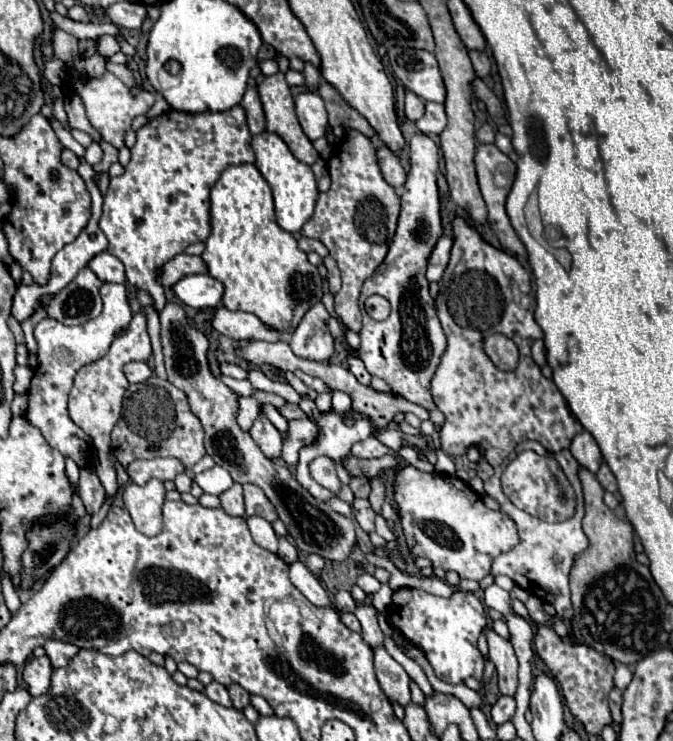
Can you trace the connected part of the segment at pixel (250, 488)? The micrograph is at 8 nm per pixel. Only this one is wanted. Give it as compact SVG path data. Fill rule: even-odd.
M245 484L243 488L243 496L245 496L245 516L261 516L267 522L275 522L277 510L275 506L269 502L269 498L263 494L263 490L259 490L259 486L255 484Z

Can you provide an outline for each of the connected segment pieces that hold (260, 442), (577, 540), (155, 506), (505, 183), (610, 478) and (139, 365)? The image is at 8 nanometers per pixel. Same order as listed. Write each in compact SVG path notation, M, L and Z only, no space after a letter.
M263 414L257 416L257 420L251 426L249 434L251 434L251 438L257 442L257 446L261 448L261 452L269 460L277 460L281 456L281 446L283 446L281 434L279 434L279 430Z
M545 449L545 454L539 455L555 458L571 484L575 486L575 492L577 492L577 512L575 512L573 518L569 518L565 522L547 524L543 520L533 518L525 510L519 510L517 506L513 506L513 502L503 494L501 484L499 484L501 472L503 472L503 468L509 462L509 460L505 460L499 468L495 468L495 474L485 482L485 492L499 502L501 512L509 514L515 520L515 524L519 526L519 538L521 538L521 542L519 542L519 546L511 548L509 552L503 552L499 558L495 558L493 568L491 568L491 574L493 576L497 576L497 574L509 576L517 586L521 586L529 594L533 594L533 596L549 602L557 610L557 616L561 616L565 620L571 620L573 606L571 606L571 590L569 590L569 572L571 572L571 568L575 564L575 556L581 554L589 546L589 540L587 540L587 536L585 536L585 532L581 528L581 520L583 520L583 514L585 514L581 480L579 480L579 470L581 468L579 468L579 462L571 456L570 450L562 450L556 454Z
M153 478L145 486L127 484L123 488L123 504L127 500L127 510L133 524L145 536L155 536L161 532L161 506L165 500L165 486L161 480Z
M481 144L481 146L477 146L475 168L477 168L477 178L479 178L479 188L481 188L481 194L487 204L487 222L491 224L491 230L495 232L495 236L499 238L503 248L511 250L515 256L525 256L527 250L525 250L523 242L519 240L519 236L515 234L515 230L509 222L509 216L505 212L505 200L507 200L507 194L509 194L513 178L515 178L515 164L509 160L509 156L499 152L499 148L495 144L491 144L491 146Z
M605 462L601 464L601 468L599 468L599 472L597 472L597 480L599 480L599 484L601 484L605 490L609 490L609 492L615 492L615 490L617 490L615 476L613 476L613 472L609 470L609 466L607 466Z
M129 362L129 364L123 368L123 374L127 376L127 380L129 380L131 384L135 384L135 382L147 380L147 378L151 376L151 370L149 370L149 366L147 366L145 362Z

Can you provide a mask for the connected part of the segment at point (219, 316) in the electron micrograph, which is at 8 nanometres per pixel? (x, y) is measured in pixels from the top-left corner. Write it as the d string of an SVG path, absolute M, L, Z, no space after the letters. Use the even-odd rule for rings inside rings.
M217 306L211 318L211 326L237 342L241 340L269 340L275 342L281 338L281 332L267 328L255 314L233 312L225 306Z

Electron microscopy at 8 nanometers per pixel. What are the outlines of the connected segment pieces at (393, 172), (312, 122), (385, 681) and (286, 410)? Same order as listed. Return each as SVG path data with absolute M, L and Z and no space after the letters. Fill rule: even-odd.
M387 146L377 148L377 162L379 162L381 174L383 174L383 178L385 178L387 184L391 184L393 188L403 186L403 182L405 182L405 170L403 170L399 158Z
M301 92L295 96L295 108L297 108L297 118L301 122L303 132L307 134L309 140L317 140L325 136L327 128L327 110L325 102L317 92Z
M373 648L373 652L375 652L375 670L377 670L377 680L381 684L381 690L391 702L407 706L411 702L409 674L397 660L393 660L387 654L385 648Z
M291 403L278 408L278 410L287 419L302 419L304 417L307 417L307 415L299 408L298 405Z

